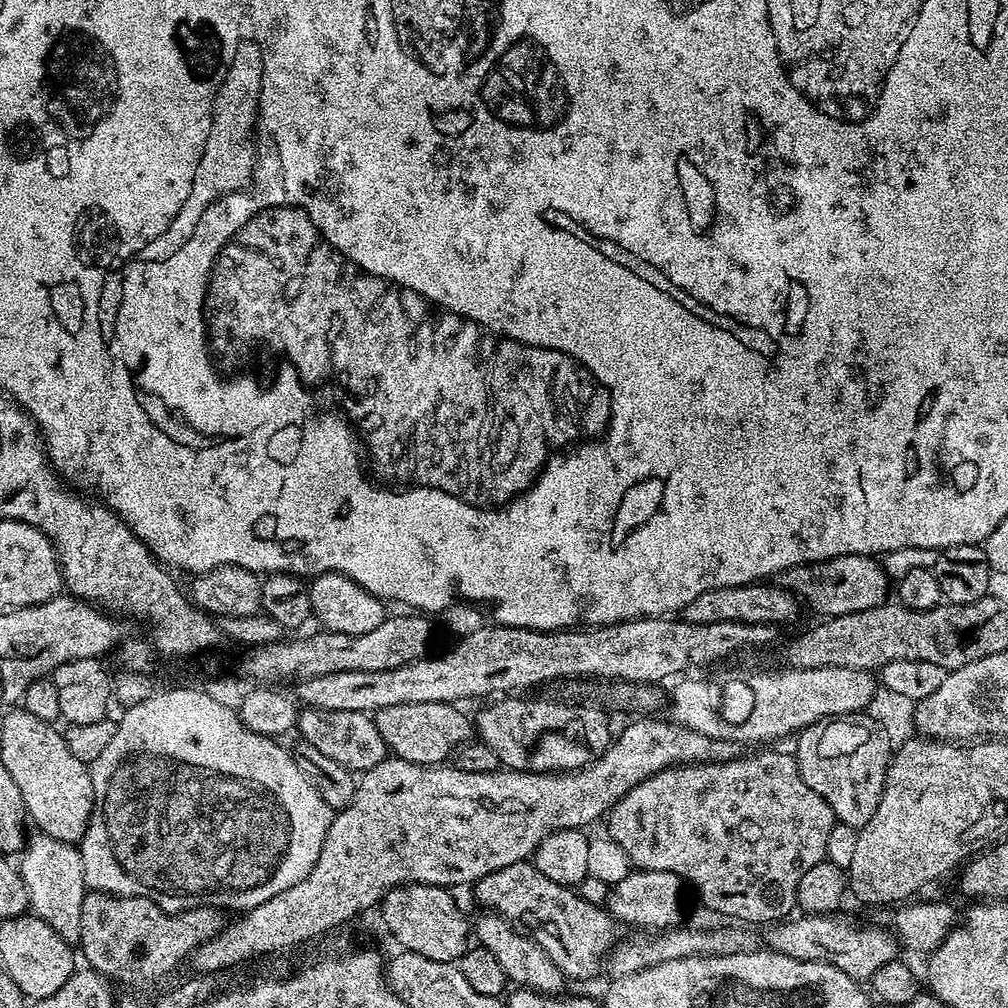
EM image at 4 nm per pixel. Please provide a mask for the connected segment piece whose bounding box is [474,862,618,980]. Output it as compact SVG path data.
M535 863L502 866L502 870L494 870L494 874L486 874L486 878L476 881L474 891L481 909L495 912L538 942L565 977L590 979L618 943L618 921L608 913L607 907L586 902L575 887L550 882L546 874L536 869Z

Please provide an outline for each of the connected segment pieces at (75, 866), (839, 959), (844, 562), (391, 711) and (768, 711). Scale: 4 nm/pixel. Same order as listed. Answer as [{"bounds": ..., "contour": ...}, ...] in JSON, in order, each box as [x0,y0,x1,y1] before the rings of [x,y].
[{"bounds":[18,831,86,945],"contour":[[[37,831],[35,835],[27,837],[18,856],[20,877],[28,891],[31,915],[46,922],[66,943],[79,945],[82,930],[82,902],[86,891],[79,847],[58,842],[58,838],[50,838],[42,831]]]},{"bounds":[763,914,898,982],"contour":[[[800,914],[795,918],[785,918],[779,922],[773,922],[763,929],[764,940],[768,943],[765,945],[771,951],[786,954],[790,958],[821,960],[827,964],[833,964],[838,966],[838,970],[842,970],[842,974],[846,974],[858,982],[871,981],[872,976],[878,974],[878,970],[882,970],[882,966],[886,966],[886,962],[897,959],[898,952],[896,952],[896,948],[898,949],[898,941],[887,927],[885,927],[886,929],[871,928],[868,924],[855,924],[850,917],[844,915],[810,916]]]},{"bounds":[778,556,890,618],"contour":[[[839,556],[817,564],[799,564],[781,572],[778,584],[807,607],[809,604],[820,618],[877,608],[890,596],[890,581],[883,563],[871,556]]]},{"bounds":[374,702,474,766],"contour":[[[414,702],[402,706],[386,706],[374,714],[378,734],[382,734],[382,742],[386,742],[389,753],[395,759],[440,766],[444,760],[453,755],[456,749],[469,743],[474,736],[474,724],[459,712],[455,703]]]},{"bounds":[670,666,878,746],"contour":[[[822,666],[821,668],[790,668],[785,667],[784,672],[720,672],[717,676],[712,676],[709,680],[684,680],[681,679],[676,689],[670,692],[670,708],[672,704],[672,713],[670,719],[673,724],[681,724],[690,730],[698,730],[698,734],[706,734],[708,738],[722,738],[723,740],[732,740],[735,744],[747,746],[747,744],[756,744],[752,746],[764,746],[767,740],[780,740],[783,736],[799,733],[801,730],[809,728],[811,724],[827,722],[833,716],[855,716],[863,713],[864,708],[876,696],[878,692],[878,680],[871,671],[862,668],[843,668],[842,666]]]}]

